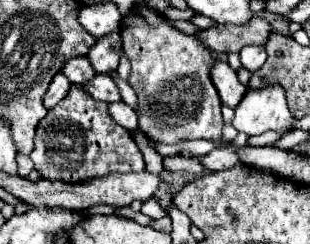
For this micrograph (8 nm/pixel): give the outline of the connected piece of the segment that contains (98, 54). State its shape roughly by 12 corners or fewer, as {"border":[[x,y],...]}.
{"border":[[118,30],[98,38],[90,62],[98,74],[118,68],[122,36]]}

